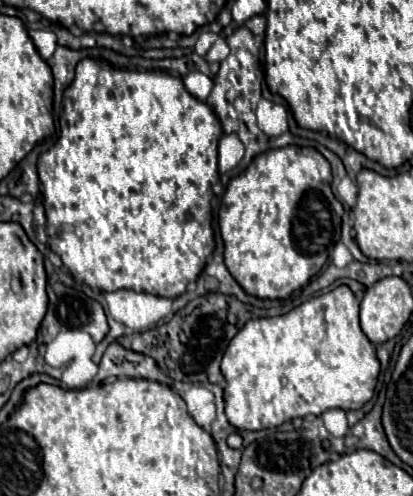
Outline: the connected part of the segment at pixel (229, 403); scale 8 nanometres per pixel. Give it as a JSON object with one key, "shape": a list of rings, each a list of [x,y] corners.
{"shape":[[[338,286],[326,294],[306,300],[288,314],[274,318],[248,320],[228,342],[220,370],[226,380],[224,412],[236,430],[276,428],[292,418],[308,414],[320,416],[330,408],[360,410],[374,395],[380,362],[374,344],[364,336],[358,320],[358,300],[348,286]]]}

